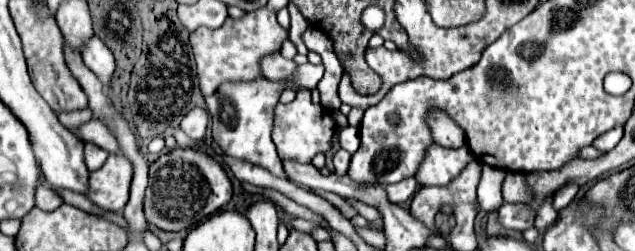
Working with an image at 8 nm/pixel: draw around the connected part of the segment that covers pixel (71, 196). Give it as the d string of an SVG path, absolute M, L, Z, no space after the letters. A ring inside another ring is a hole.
M54 189L60 197L62 197L62 201L64 203L70 203L70 205L74 205L74 207L80 207L82 211L90 211L90 213L104 213L102 209L98 209L96 205L92 205L84 195L78 195L78 193L74 193L74 191L66 191L66 189Z

